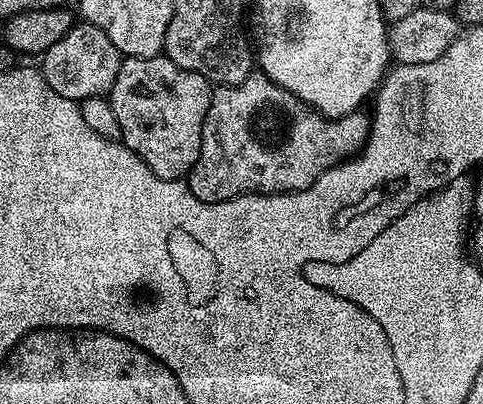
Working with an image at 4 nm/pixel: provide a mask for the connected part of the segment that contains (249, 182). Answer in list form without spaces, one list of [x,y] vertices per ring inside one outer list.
[[[260,73],[249,75],[234,87],[218,86],[209,97],[209,108],[201,134],[201,152],[187,176],[191,193],[199,197],[199,201],[218,203],[242,193],[276,195],[305,191],[324,171],[336,163],[352,159],[364,147],[371,119],[363,112],[358,109],[341,119],[326,119],[302,99],[296,99],[287,93],[287,89],[275,85],[275,81]]]

